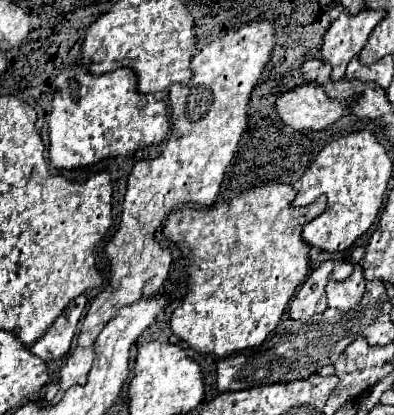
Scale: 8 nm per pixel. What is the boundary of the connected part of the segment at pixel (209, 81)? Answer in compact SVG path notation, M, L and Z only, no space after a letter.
M268 20L226 32L224 36L206 44L192 58L190 68L194 76L186 86L170 86L168 102L172 128L168 140L164 142L164 152L156 160L138 162L128 174L128 190L122 202L120 226L104 248L112 274L110 286L92 300L86 312L76 338L76 348L70 352L66 364L60 370L62 390L86 382L94 360L94 340L116 316L116 312L122 306L130 306L142 298L152 298L162 290L164 280L168 278L172 256L170 250L160 250L156 230L162 228L168 214L176 208L186 204L214 204L226 166L234 158L246 128L250 92L270 58L274 42L274 28Z

